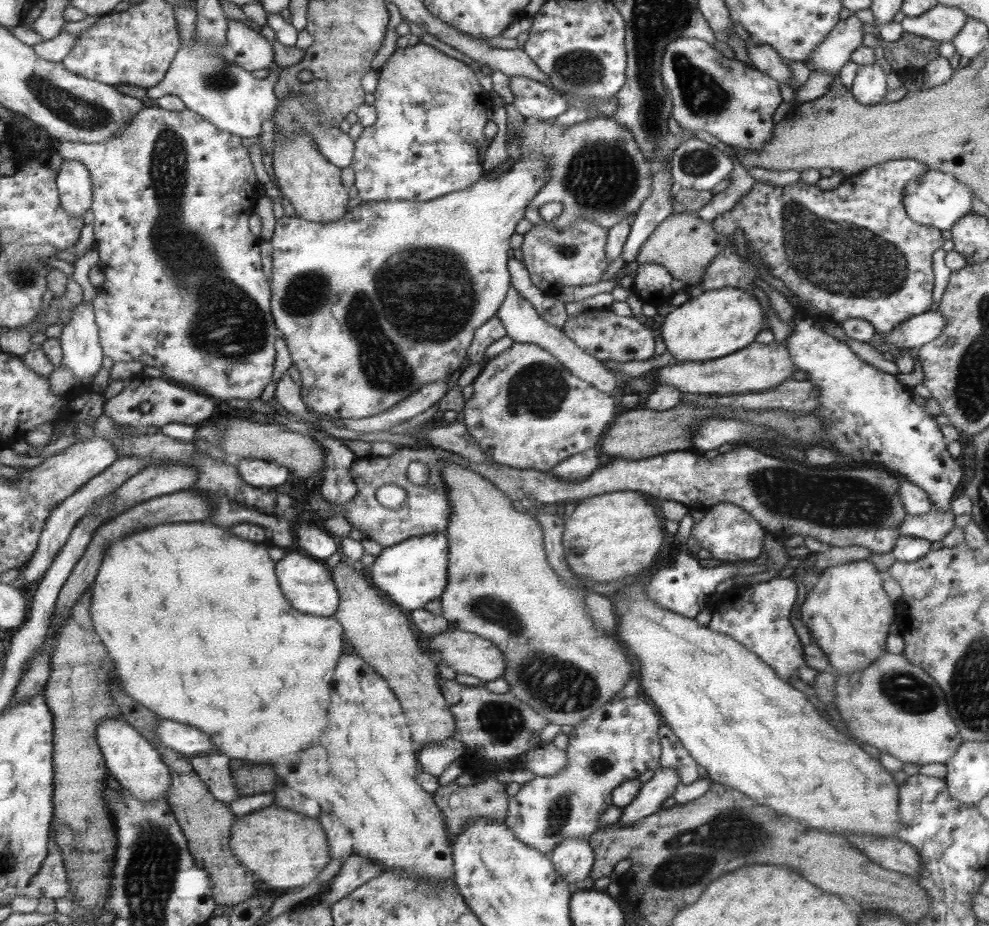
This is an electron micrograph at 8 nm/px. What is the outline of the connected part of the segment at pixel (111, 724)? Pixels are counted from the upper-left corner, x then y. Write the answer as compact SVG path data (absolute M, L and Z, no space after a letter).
M107 718L99 722L98 743L102 748L107 767L121 788L127 788L142 802L163 801L167 796L171 778L169 768L154 750L153 744L136 731L123 718Z

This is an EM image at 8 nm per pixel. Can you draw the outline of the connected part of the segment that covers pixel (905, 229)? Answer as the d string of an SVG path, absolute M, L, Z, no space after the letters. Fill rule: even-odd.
M913 159L885 161L869 169L862 170L857 174L846 177L838 187L831 190L820 190L815 185L807 184L801 181L801 179L791 185L785 186L775 186L773 184L755 181L755 183L751 185L751 189L745 193L743 198L739 199L738 203L735 203L735 206L733 206L731 210L728 210L727 213L719 214L717 218L712 220L711 227L713 227L713 231L723 235L723 237L727 239L727 244L723 246L723 250L717 254L717 257L713 258L713 261L708 264L703 281L697 286L695 293L737 288L738 290L745 291L747 294L751 294L752 275L757 274L757 271L750 261L750 256L759 256L763 267L769 271L772 277L781 280L793 297L797 297L799 301L803 301L803 303L807 303L819 310L819 316L825 316L827 321L840 323L849 319L860 319L866 321L874 329L874 333L877 333L879 336L889 334L891 330L902 325L902 323L909 318L921 314L921 312L927 312L927 306L931 304L931 290L933 290L931 254L933 254L933 251L936 251L937 248L941 248L941 242L943 242L943 240L941 240L941 236L939 236L939 230L935 227L923 226L922 223L911 221L910 215L907 214L906 207L904 207L902 203L902 194L905 185L909 184L911 180L915 180L915 178L921 176L927 168L926 163L917 162ZM736 228L740 228L743 232L746 256L748 256L747 261L737 257L738 255L733 242L733 235Z

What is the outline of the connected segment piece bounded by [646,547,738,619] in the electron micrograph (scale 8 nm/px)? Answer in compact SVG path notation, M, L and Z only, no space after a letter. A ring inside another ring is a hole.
M684 547L671 560L671 563L660 565L653 571L646 584L647 595L651 602L661 606L663 610L671 610L685 618L694 619L698 612L707 608L708 602L715 596L715 586L723 580L731 579L732 573L738 569L736 565L725 564L714 567L702 567L695 555L689 553Z

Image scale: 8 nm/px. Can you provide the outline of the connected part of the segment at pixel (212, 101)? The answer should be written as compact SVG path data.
M174 6L174 18L178 21L181 35L178 52L162 81L145 89L146 98L175 95L181 99L185 109L214 123L219 130L238 134L241 138L259 136L263 120L271 119L278 108L278 99L274 95L278 69L273 68L272 79L260 80L232 61L214 57L215 48L203 44L195 36L195 14L193 6Z

